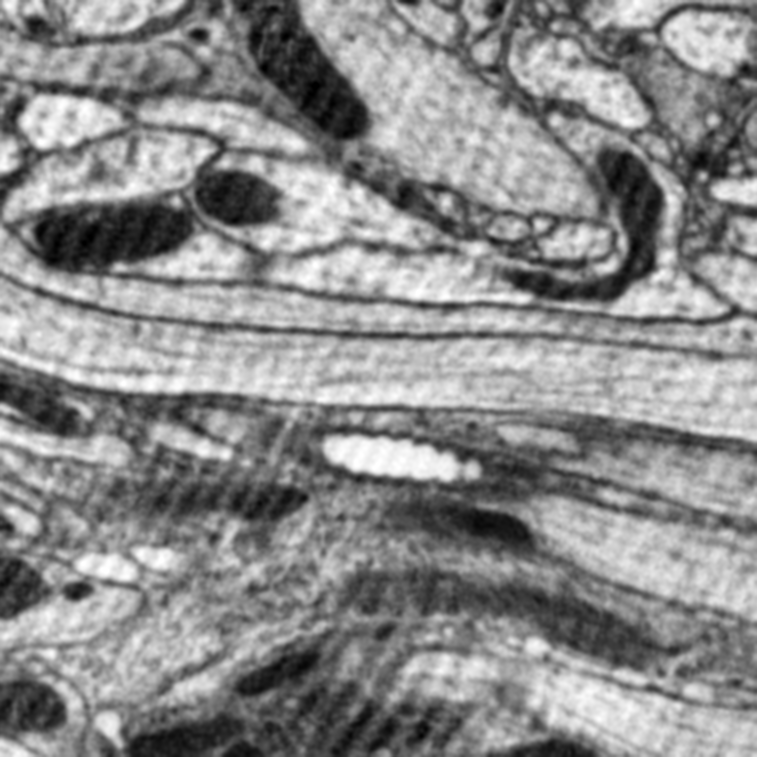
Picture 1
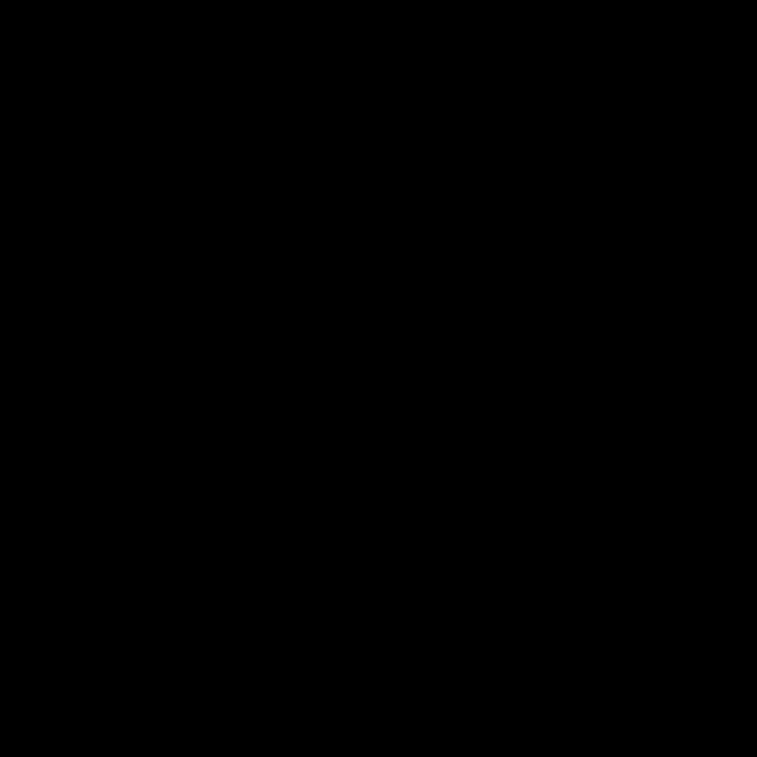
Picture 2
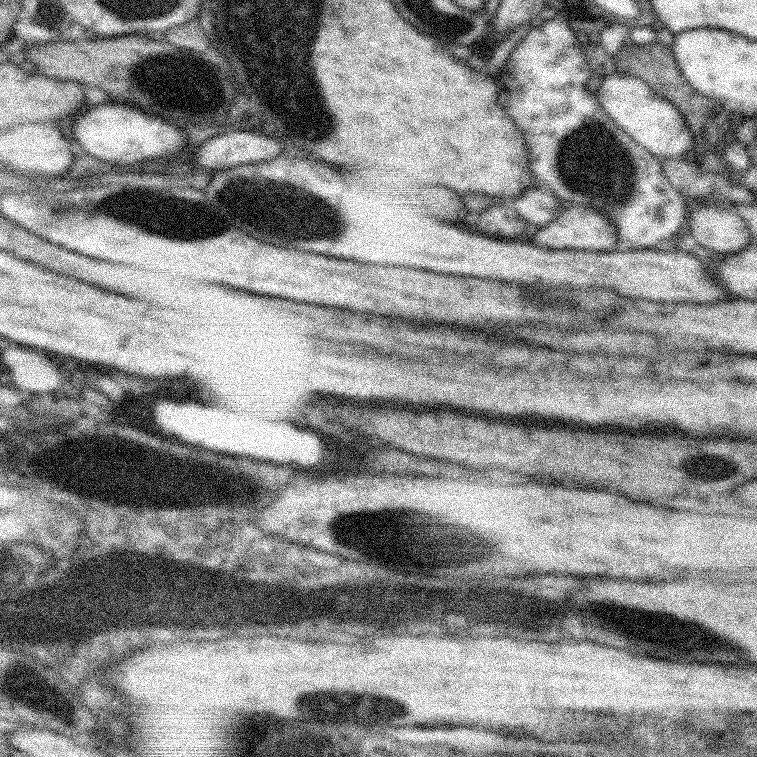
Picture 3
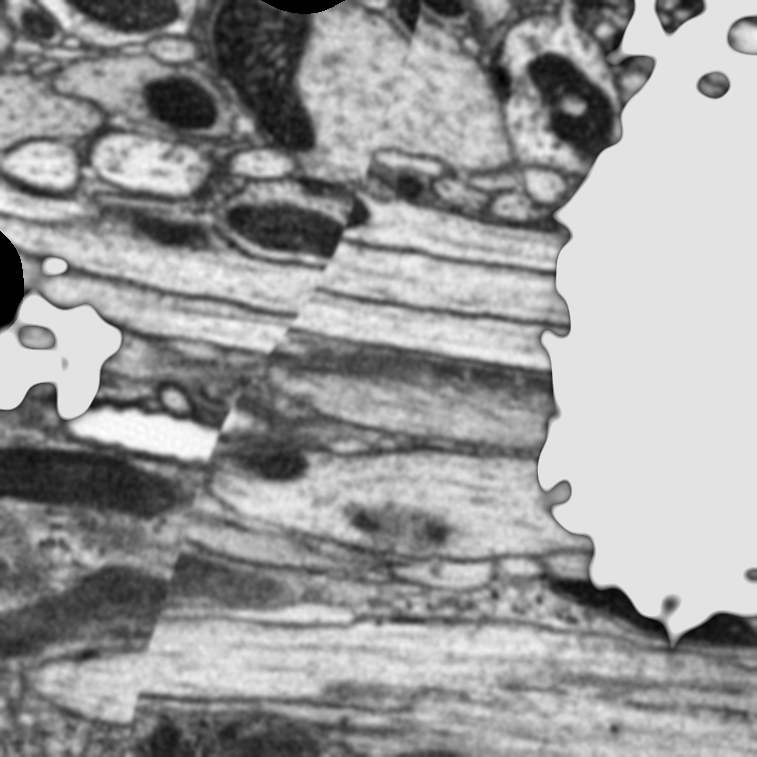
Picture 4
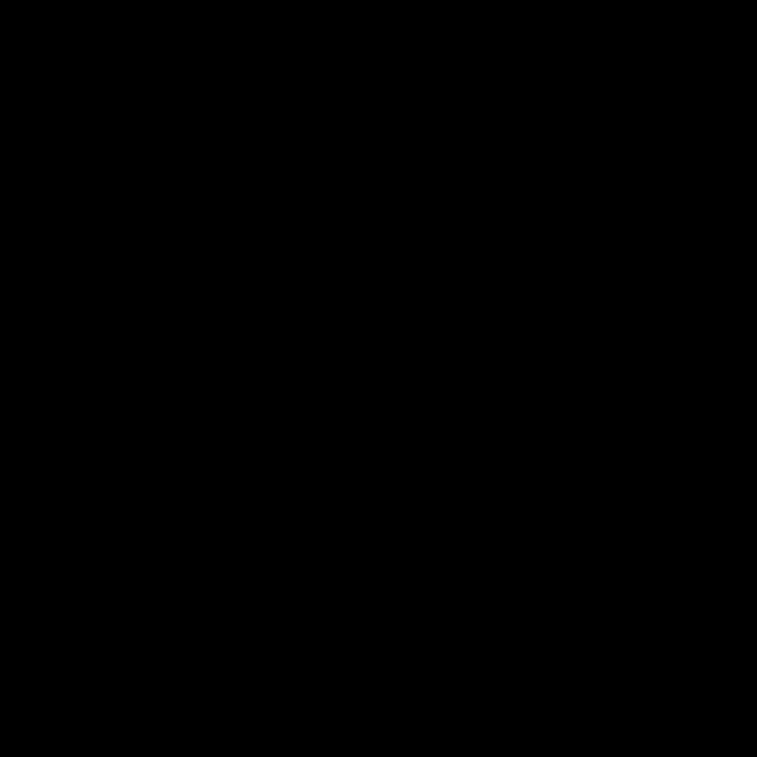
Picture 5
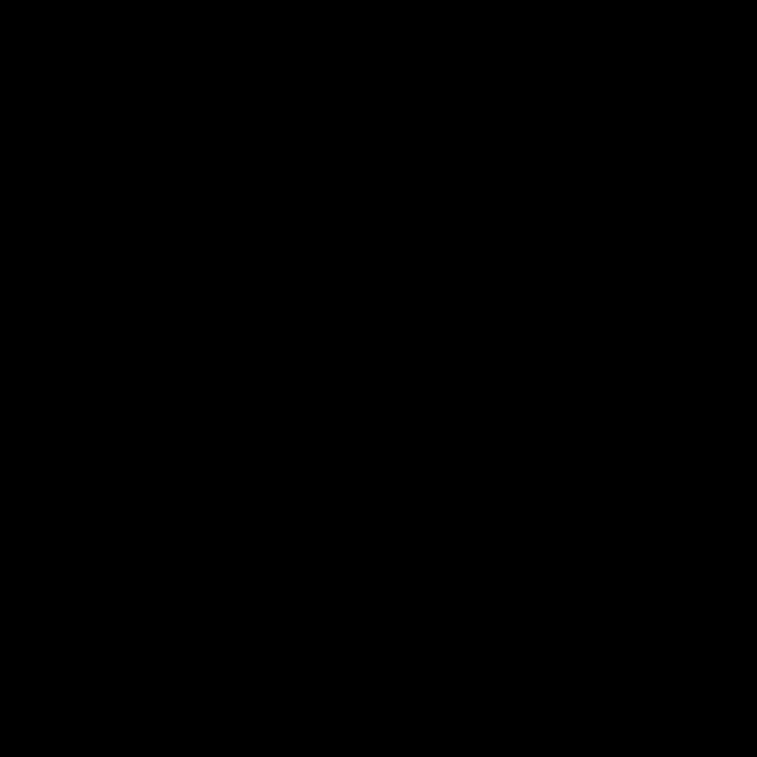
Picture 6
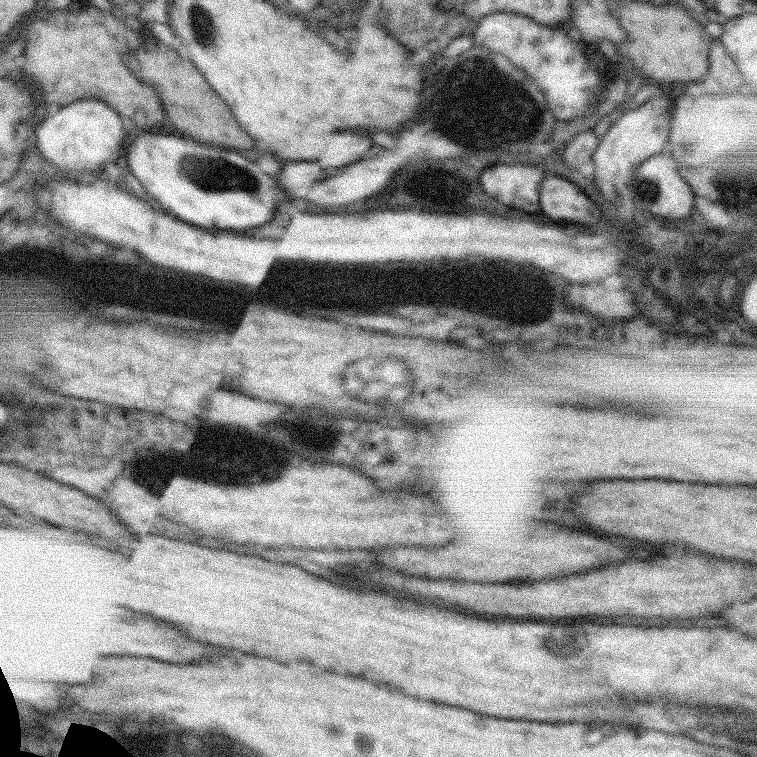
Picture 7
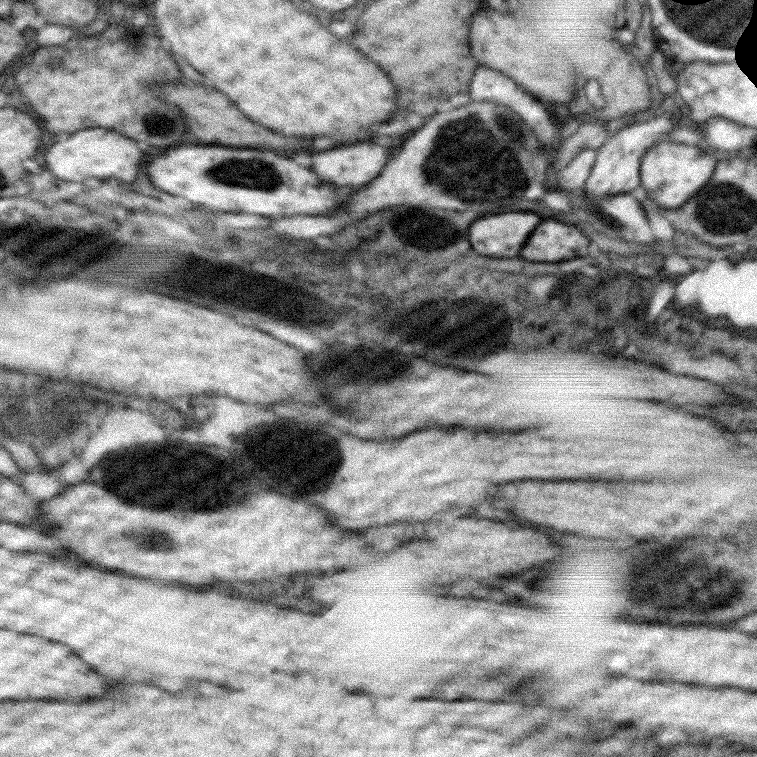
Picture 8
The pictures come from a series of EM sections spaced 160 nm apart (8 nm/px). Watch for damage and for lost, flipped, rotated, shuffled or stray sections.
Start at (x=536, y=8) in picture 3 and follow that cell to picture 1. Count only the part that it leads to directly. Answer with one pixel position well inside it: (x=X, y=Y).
(x=484, y=53)

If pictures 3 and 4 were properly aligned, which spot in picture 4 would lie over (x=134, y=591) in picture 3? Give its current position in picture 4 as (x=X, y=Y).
(x=128, y=606)

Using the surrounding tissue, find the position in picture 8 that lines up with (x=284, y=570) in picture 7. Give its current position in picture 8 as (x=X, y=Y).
(x=252, y=609)

